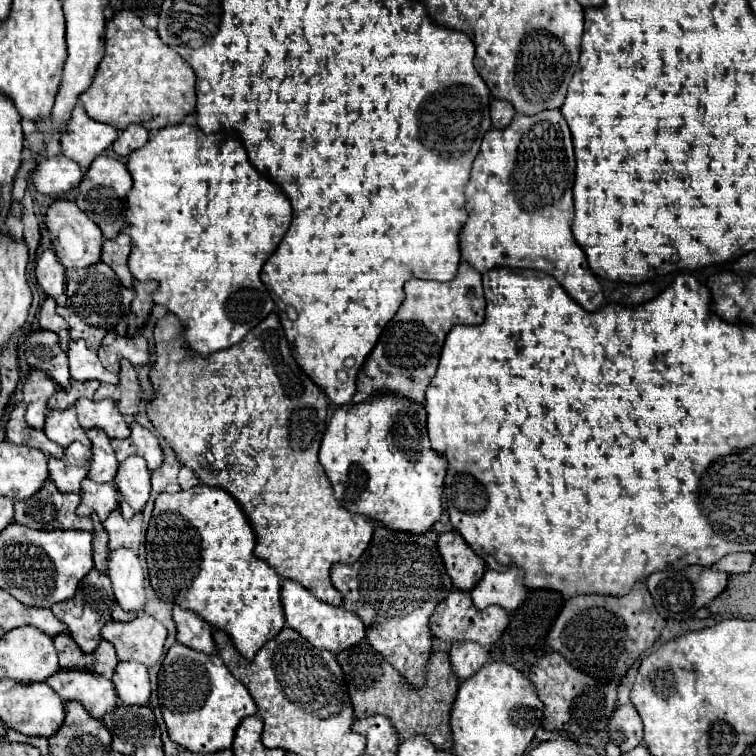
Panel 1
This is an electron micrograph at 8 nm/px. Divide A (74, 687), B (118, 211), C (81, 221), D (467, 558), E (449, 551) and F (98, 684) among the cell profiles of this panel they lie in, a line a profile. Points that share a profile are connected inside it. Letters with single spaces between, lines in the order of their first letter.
A F
B
C
D E

